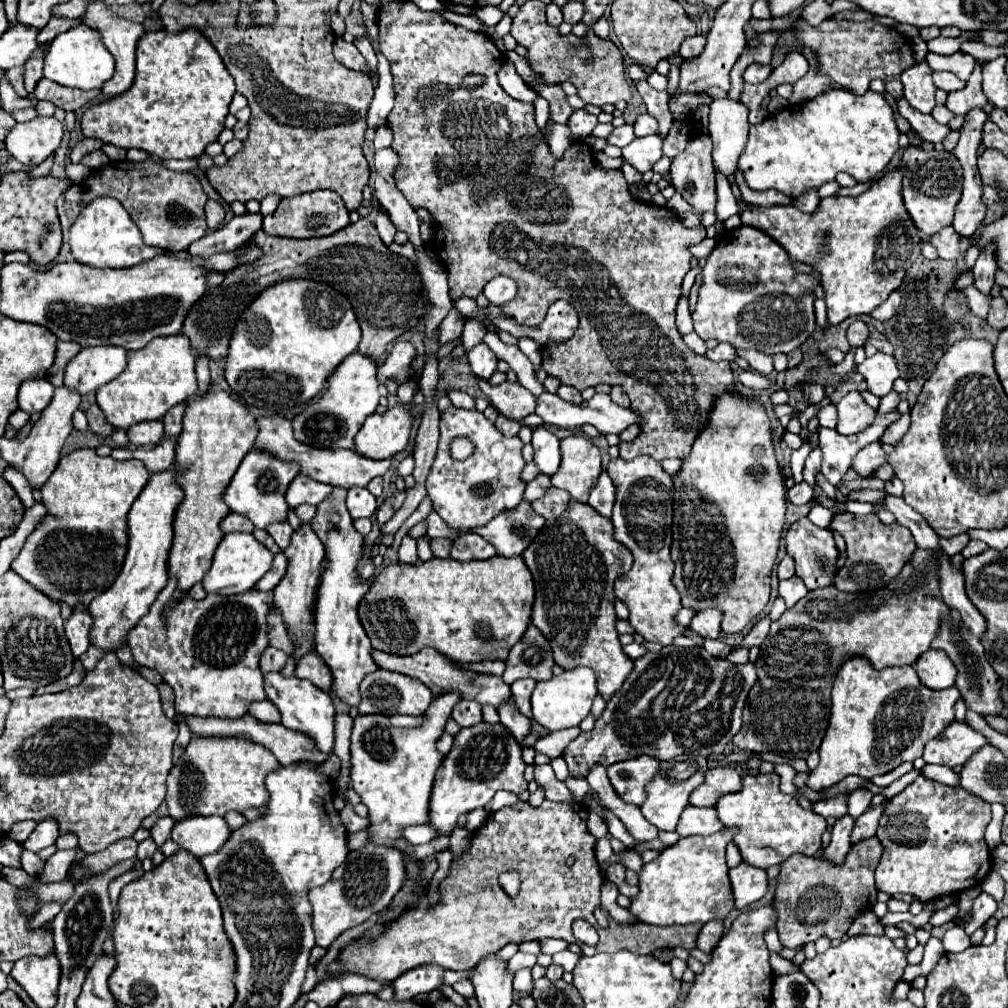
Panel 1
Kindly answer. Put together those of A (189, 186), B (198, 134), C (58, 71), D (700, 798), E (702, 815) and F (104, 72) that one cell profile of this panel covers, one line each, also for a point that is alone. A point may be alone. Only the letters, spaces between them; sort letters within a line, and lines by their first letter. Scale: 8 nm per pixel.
A
B
C F
D
E

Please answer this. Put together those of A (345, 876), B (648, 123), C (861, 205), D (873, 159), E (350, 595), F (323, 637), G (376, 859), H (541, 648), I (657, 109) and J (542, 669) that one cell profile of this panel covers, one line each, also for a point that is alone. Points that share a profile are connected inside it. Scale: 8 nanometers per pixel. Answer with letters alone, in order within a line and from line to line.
A G
B
C
D
E F
H J
I

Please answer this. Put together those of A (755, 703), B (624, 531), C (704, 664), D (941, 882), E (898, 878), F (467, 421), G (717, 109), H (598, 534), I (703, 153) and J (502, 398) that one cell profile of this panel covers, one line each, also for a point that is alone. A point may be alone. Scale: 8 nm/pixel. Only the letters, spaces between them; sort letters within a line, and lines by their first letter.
A
B
C
D E
F
G
H
I
J

